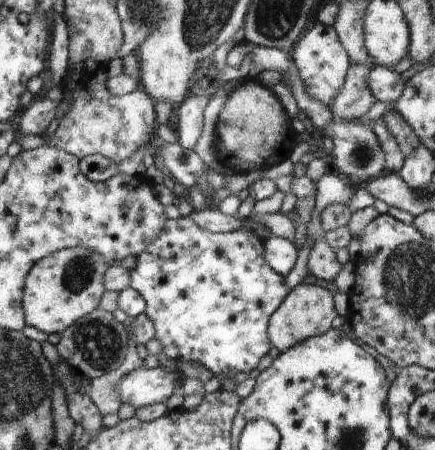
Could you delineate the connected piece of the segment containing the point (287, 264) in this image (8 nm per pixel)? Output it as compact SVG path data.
M272 236L265 239L263 245L263 259L265 263L280 276L288 276L295 267L298 259L299 247L293 241Z

